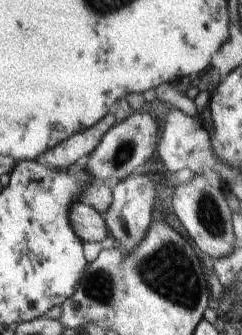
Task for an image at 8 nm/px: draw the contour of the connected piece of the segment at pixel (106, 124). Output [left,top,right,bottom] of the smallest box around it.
[43,114,118,169]

